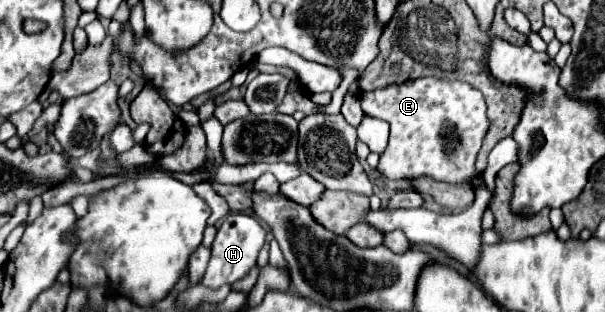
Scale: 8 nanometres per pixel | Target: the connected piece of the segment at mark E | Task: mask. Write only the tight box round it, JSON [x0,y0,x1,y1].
[358,78,488,188]

